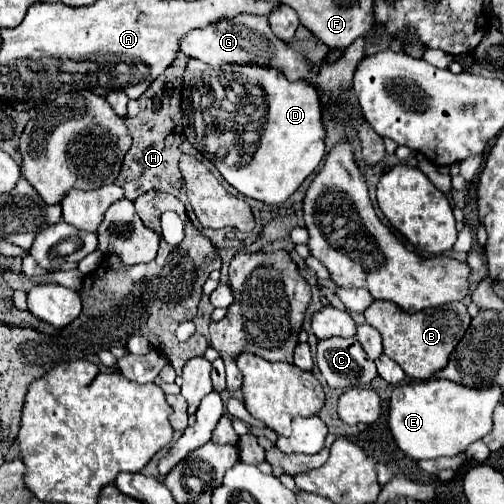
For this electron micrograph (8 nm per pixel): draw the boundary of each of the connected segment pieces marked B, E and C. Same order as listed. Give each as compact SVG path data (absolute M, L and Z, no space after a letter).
M374 300L364 310L364 316L366 322L370 322L382 334L384 354L400 364L410 378L430 378L434 372L442 370L472 320L464 302L450 302L438 308L426 308L422 312L408 314L394 302Z
M450 380L396 386L390 398L388 428L398 448L414 460L462 454L472 442L492 430L492 412L502 400L498 386L466 388Z
M354 338L320 340L318 368L330 388L350 388L354 384L370 384L376 376L376 366L366 358L360 342Z

